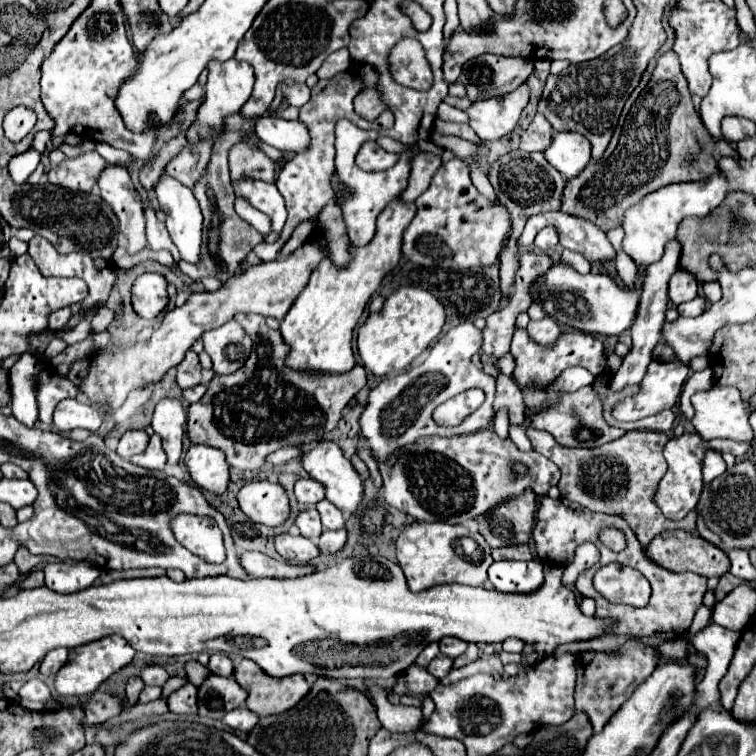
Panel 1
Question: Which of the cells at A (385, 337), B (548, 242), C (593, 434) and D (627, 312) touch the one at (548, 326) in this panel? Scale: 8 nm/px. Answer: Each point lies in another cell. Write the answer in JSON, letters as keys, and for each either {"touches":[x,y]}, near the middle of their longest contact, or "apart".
{"A":"apart","B":"apart","C":"apart","D":{"touches":[557,321]}}

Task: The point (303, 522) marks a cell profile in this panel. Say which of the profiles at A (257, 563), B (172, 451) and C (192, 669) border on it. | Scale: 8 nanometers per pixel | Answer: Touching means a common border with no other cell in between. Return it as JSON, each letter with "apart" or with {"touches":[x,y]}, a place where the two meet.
{"A":"apart","B":"apart","C":"apart"}

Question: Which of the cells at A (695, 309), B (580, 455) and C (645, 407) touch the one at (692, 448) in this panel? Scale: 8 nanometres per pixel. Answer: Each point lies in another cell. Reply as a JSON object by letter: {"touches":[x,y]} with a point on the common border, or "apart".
{"A":"apart","B":{"touches":[656,488]},"C":"apart"}

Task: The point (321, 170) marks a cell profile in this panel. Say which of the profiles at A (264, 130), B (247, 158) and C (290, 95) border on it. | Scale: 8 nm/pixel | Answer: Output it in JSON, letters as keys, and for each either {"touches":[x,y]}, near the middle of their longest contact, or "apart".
{"A":{"touches":[310,139]},"B":{"touches":[275,175]},"C":{"touches":[307,99]}}

